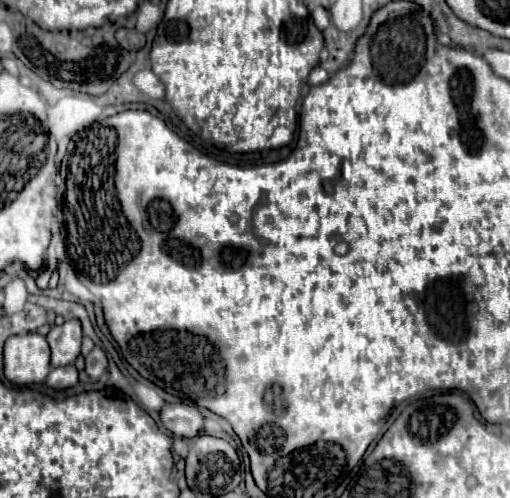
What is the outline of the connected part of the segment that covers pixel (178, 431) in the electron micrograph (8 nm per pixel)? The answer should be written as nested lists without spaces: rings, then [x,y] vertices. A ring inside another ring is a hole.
[[[164,403],[160,409],[160,421],[176,437],[196,437],[204,425],[200,411],[186,403]]]

